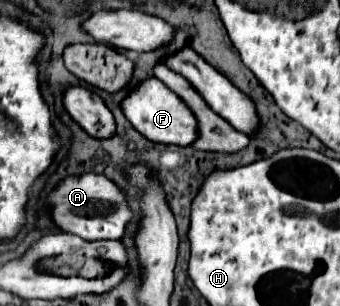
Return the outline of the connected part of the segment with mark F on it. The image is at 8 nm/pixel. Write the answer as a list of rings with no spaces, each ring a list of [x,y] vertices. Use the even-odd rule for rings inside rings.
[[[146,78],[140,80],[136,86],[132,86],[126,98],[122,100],[122,112],[126,120],[130,120],[130,124],[134,124],[134,128],[152,142],[178,144],[178,146],[190,146],[194,142],[196,118],[192,116],[190,108],[158,78]]]

